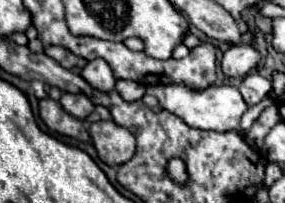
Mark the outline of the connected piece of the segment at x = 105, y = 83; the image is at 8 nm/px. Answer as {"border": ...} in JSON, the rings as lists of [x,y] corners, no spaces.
{"border":[[[93,59],[93,61],[89,61],[89,63],[83,67],[81,75],[83,75],[83,79],[85,79],[91,87],[95,87],[95,89],[99,89],[99,91],[103,91],[103,93],[107,93],[107,91],[111,91],[111,89],[115,87],[113,71],[111,71],[111,67],[107,67],[107,63],[105,63],[103,59]]]}

